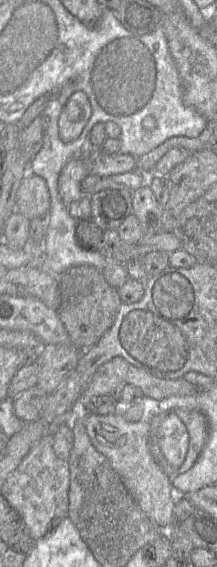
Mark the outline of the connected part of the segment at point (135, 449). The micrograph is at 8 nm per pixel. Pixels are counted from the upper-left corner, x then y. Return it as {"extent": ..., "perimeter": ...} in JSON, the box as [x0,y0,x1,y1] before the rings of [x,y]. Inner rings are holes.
{"extent":[84,396,184,529],"perimeter":[[[146,396],[143,399],[143,417],[137,422],[125,420],[120,411],[105,416],[88,414],[85,415],[84,422],[92,444],[109,460],[140,508],[157,526],[169,529],[174,520],[176,498],[184,496],[174,488],[149,449],[150,420],[157,414],[158,401]]]}

